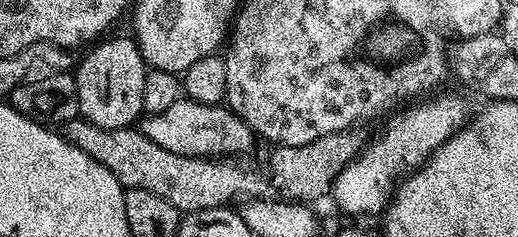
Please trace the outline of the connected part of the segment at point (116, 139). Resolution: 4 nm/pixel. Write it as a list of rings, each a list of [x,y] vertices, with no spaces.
[[[79,117],[70,119],[69,122],[63,124],[62,135],[68,143],[72,143],[81,149],[82,152],[88,153],[95,163],[103,164],[118,179],[123,188],[148,189],[149,192],[156,193],[157,196],[163,196],[165,200],[168,200],[179,211],[189,213],[204,208],[227,206],[238,197],[240,197],[239,199],[269,198],[273,194],[272,183],[276,188],[288,194],[285,196],[296,201],[314,201],[310,199],[316,199],[324,194],[327,196],[333,188],[337,175],[357,156],[365,144],[366,139],[362,137],[358,129],[351,127],[332,134],[325,134],[324,137],[317,138],[316,141],[309,142],[308,145],[277,146],[272,155],[274,161],[274,177],[272,181],[266,172],[256,167],[243,166],[240,164],[242,162],[236,159],[212,160],[205,156],[171,153],[161,148],[160,145],[148,138],[145,132],[136,127],[104,129],[103,127],[92,125],[91,122]]]

